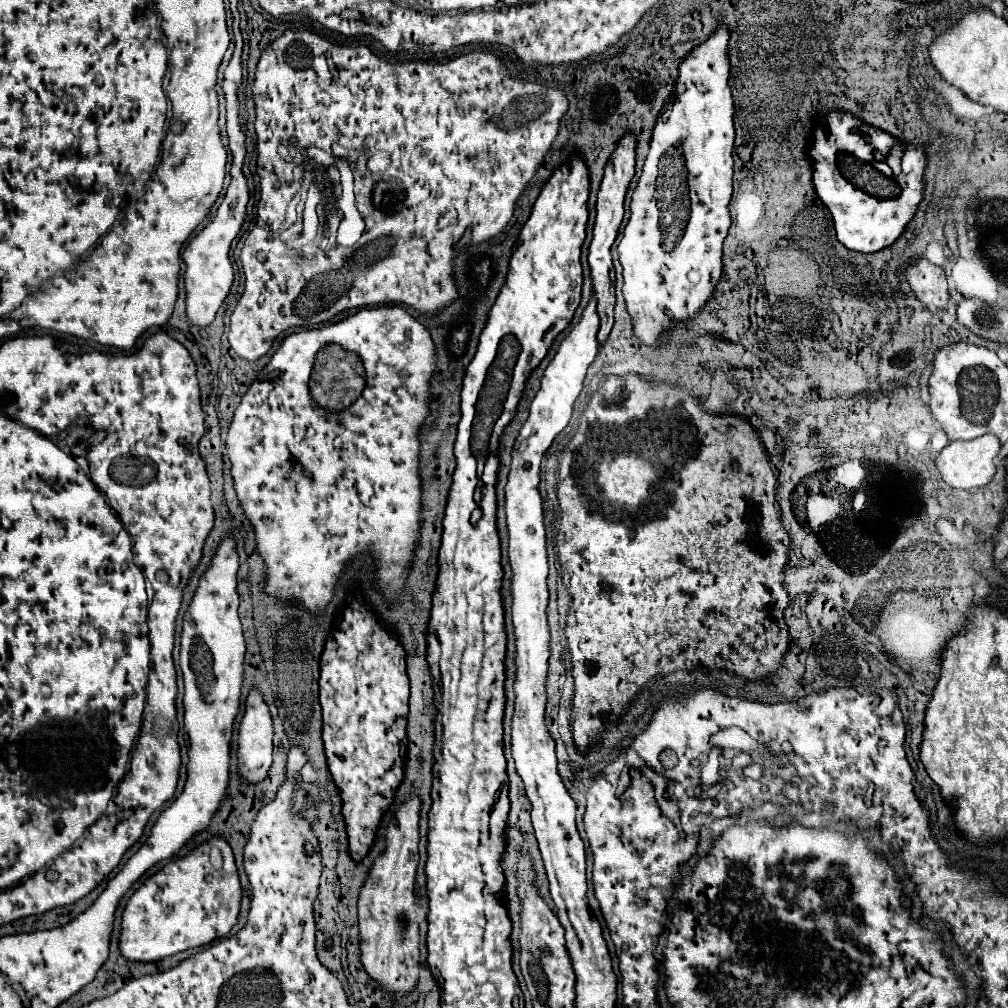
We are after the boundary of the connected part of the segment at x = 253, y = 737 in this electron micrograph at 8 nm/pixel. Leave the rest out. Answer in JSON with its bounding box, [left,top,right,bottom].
[239,690,273,782]

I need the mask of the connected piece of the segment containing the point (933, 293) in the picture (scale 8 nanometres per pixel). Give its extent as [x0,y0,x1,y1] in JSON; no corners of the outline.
[907,258,949,310]

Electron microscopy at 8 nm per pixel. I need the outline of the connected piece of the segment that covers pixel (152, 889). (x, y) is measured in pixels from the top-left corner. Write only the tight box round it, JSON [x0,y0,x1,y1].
[119,838,243,962]

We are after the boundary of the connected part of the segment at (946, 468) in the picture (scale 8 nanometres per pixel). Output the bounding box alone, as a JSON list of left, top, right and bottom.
[937,434,1001,490]

